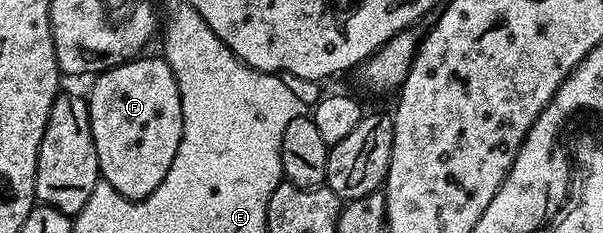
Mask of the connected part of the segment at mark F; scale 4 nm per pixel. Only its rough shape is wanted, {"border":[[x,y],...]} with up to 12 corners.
{"border":[[162,57],[100,72],[86,95],[100,178],[162,185],[182,97]]}

